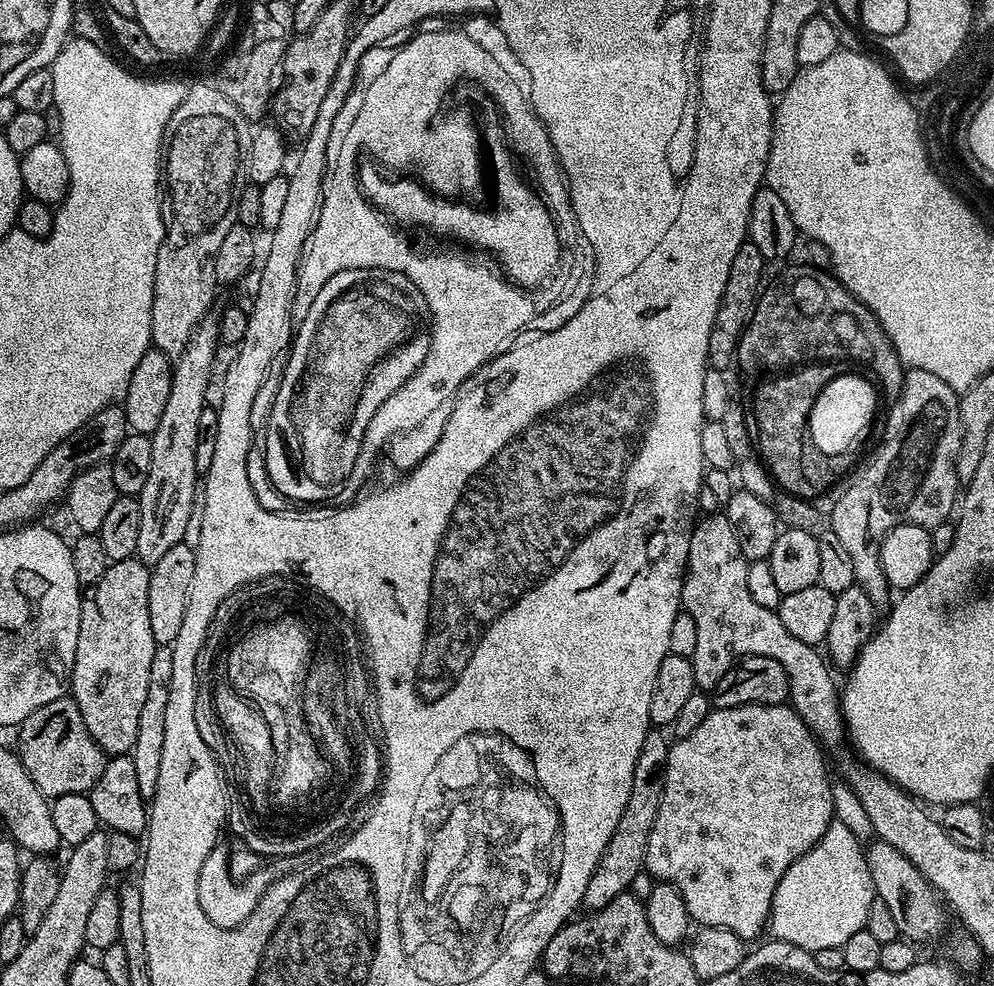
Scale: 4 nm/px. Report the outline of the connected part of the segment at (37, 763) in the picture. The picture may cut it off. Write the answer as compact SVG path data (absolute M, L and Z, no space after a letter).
M67 695L58 697L54 702L46 702L46 706L34 710L34 714L30 714L30 718L26 718L23 724L19 725L19 732L20 761L22 766L26 766L26 774L34 778L34 786L38 786L38 790L42 790L44 796L55 798L62 794L78 794L79 792L87 794L91 792L94 782L102 778L106 753L98 746L98 742L94 742L94 738L90 738L90 730L86 730L86 722L82 722L82 714L78 710L76 701Z

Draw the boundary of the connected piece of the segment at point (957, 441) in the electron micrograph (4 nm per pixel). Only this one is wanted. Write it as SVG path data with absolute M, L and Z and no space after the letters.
M908 368L905 371L900 397L889 408L892 409L888 412L884 433L880 436L881 444L873 450L868 465L860 472L860 477L837 498L836 505L832 508L832 524L830 524L830 530L838 534L846 554L850 554L855 583L859 584L862 590L866 590L870 602L877 606L883 606L884 603L887 605L890 595L886 574L882 574L880 561L880 544L884 541L884 535L899 524L917 524L930 530L945 523L953 515L958 504L956 463L964 433L960 421L959 395L953 388L946 386L942 378L926 370Z

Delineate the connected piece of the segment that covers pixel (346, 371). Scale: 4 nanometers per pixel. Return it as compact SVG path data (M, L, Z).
M366 268L365 276L344 286L330 301L330 306L326 306L312 344L308 347L308 364L304 368L302 383L297 387L291 402L291 431L300 440L305 469L315 469L316 456L320 456L321 477L329 476L332 480L338 480L337 482L345 479L345 465L335 464L332 459L344 448L344 431L349 431L353 412L362 404L360 396L366 390L364 383L371 368L414 335L411 295L413 293L403 275L381 268Z

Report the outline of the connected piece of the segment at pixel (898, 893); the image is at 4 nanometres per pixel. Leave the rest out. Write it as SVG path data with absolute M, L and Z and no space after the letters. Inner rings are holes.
M877 839L871 847L865 849L867 858L867 869L870 870L873 893L875 897L882 900L890 909L901 935L913 943L922 944L928 940L934 940L942 935L946 928L946 914L942 908L943 903L936 890L932 887L924 875L901 851L895 850L884 840Z

